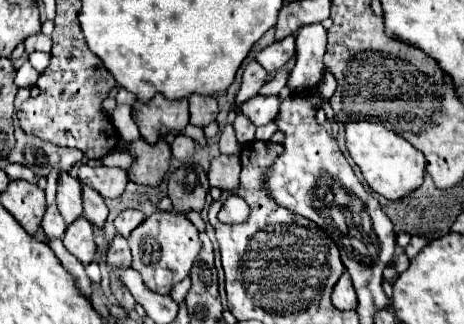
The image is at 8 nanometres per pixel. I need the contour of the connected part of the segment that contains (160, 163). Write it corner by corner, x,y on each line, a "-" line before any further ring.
164,137
158,139
158,143
150,145
144,139
142,141
132,141
126,143
120,139
118,151
128,151
134,155
134,163
128,169
128,179
140,185
158,185
162,177
166,175
170,167
170,145

